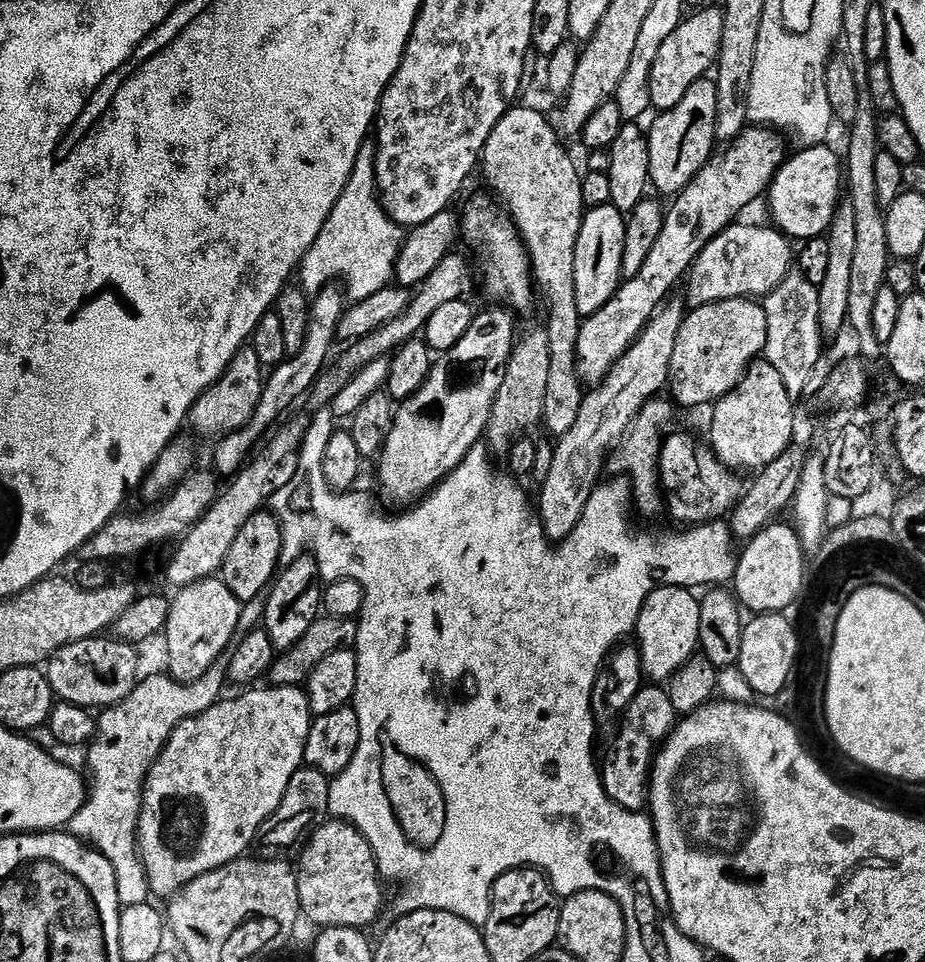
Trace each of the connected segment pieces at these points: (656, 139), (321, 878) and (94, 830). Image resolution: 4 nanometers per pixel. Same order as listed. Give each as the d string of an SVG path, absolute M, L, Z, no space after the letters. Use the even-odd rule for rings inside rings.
M701 78L698 82L694 82L694 86L690 86L690 90L686 90L686 98L682 98L678 106L655 117L656 125L653 126L652 132L650 128L647 133L650 150L650 184L653 189L657 188L658 191L665 192L668 198L684 191L686 185L692 182L713 155L712 147L716 144L716 119L719 116L720 96L708 78Z
M335 818L321 823L303 845L299 860L296 893L305 921L320 924L321 929L364 930L379 918L385 889L370 842L366 842L354 825Z
M95 776L92 782L95 788L93 792L91 789L90 799L85 801L85 805L80 812L71 820L68 825L69 831L76 839L83 840L84 843L94 847L110 862L115 872L116 889L118 890L121 907L132 907L147 903L150 898L150 889L138 849L140 812L143 804L144 785L147 784L147 780L144 778L98 778Z

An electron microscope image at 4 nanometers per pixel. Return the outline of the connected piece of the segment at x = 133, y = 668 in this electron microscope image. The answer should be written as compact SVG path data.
M116 638L104 639L79 640L59 648L50 657L46 664L46 675L53 697L65 704L76 704L79 708L103 710L121 704L136 689L141 675L137 649Z

